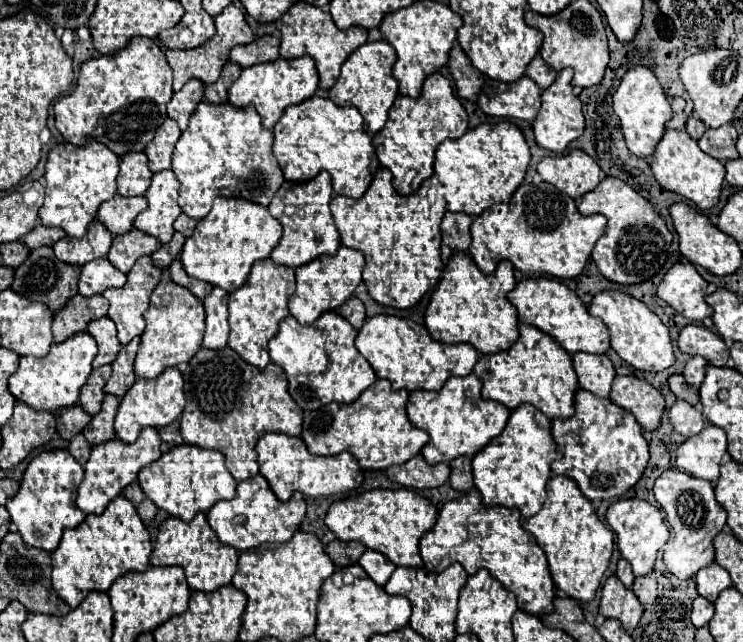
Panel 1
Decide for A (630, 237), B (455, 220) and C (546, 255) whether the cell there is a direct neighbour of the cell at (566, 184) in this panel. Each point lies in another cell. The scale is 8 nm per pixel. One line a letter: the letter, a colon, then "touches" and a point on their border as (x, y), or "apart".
A: touches (594, 188)
B: apart
C: touches (559, 190)

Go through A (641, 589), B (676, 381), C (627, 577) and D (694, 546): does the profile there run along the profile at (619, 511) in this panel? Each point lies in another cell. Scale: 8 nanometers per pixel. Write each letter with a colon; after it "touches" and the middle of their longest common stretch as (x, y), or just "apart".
A: touches (643, 576)
B: apart
C: touches (630, 565)
D: touches (665, 520)

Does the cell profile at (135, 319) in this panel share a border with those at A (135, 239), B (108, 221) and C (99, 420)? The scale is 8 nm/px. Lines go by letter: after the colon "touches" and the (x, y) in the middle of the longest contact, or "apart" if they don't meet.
A: touches (136, 260)
B: apart
C: apart

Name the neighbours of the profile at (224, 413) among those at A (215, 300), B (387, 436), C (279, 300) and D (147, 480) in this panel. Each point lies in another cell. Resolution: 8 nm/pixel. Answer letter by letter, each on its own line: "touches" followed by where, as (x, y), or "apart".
A: touches (213, 349)
B: touches (302, 423)
C: touches (245, 361)
D: touches (219, 452)

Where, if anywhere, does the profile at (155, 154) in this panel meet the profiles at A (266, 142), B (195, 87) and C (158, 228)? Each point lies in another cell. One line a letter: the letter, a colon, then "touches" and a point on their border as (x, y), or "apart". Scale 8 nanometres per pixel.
A: touches (173, 150)
B: touches (175, 122)
C: touches (161, 170)

